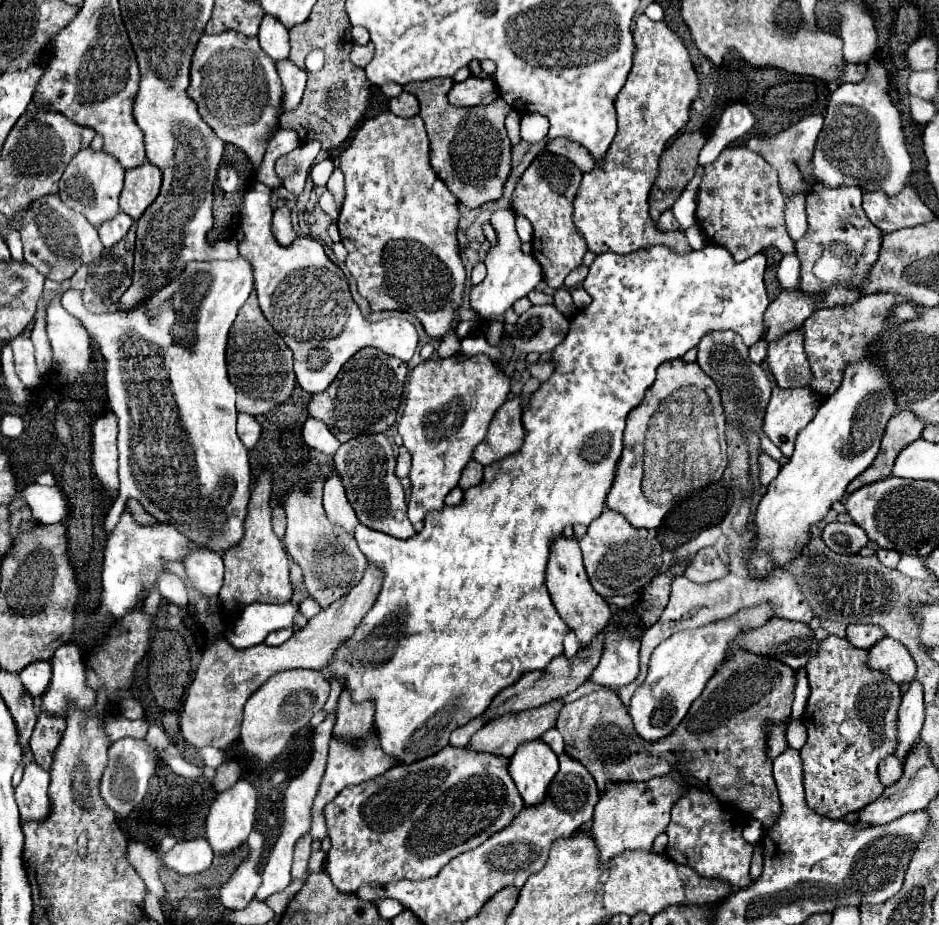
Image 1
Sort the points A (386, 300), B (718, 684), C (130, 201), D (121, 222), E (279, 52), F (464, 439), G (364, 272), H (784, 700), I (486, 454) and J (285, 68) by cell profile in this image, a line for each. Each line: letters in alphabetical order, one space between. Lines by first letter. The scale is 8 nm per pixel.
A G
B H
C
D
E
F
I
J

